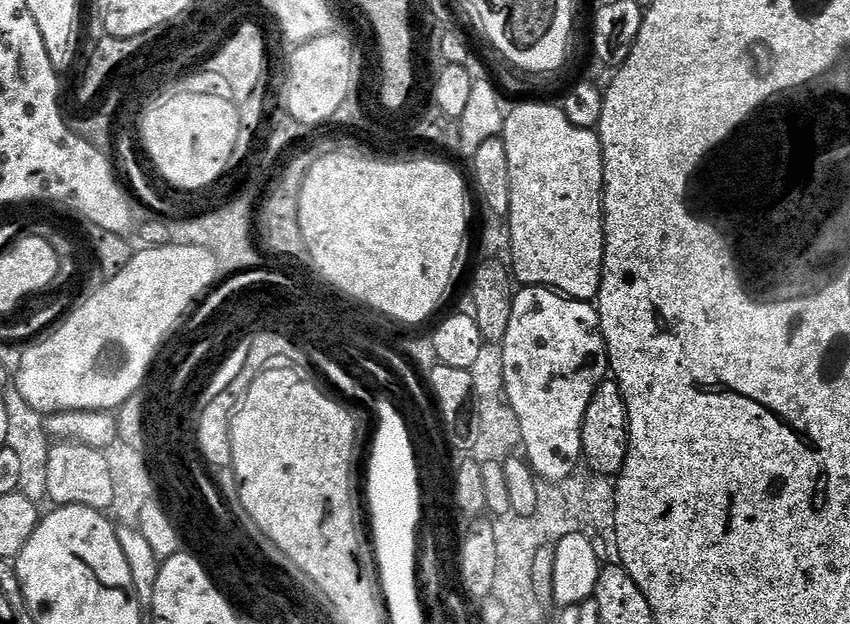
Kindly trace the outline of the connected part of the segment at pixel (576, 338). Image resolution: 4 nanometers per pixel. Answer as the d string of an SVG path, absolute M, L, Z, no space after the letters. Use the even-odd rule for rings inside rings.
M521 287L510 306L510 326L502 341L502 366L504 389L514 414L518 414L522 452L529 467L544 482L559 482L577 475L576 467L582 464L582 422L594 390L610 376L599 307L587 300L563 296L553 288Z

